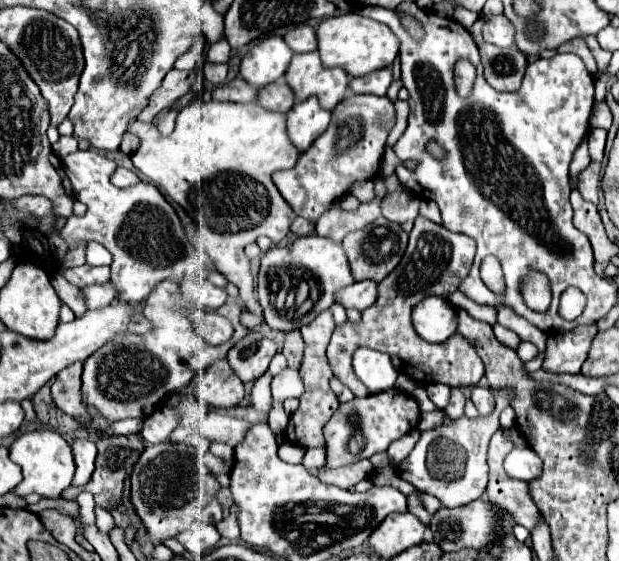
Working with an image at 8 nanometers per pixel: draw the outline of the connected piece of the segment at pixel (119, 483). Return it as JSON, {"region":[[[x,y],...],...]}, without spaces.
{"region":[[[131,434],[131,436],[109,436],[109,438],[101,438],[97,440],[97,466],[95,466],[95,472],[91,476],[91,482],[83,488],[73,488],[69,486],[69,490],[65,492],[63,490],[63,500],[75,500],[79,492],[85,492],[89,490],[93,496],[95,496],[95,504],[97,506],[103,506],[105,510],[113,510],[117,504],[119,504],[119,498],[121,498],[121,490],[123,490],[123,482],[127,478],[127,474],[131,472],[133,464],[137,462],[137,458],[141,456],[143,452],[143,438],[141,434]]]}

